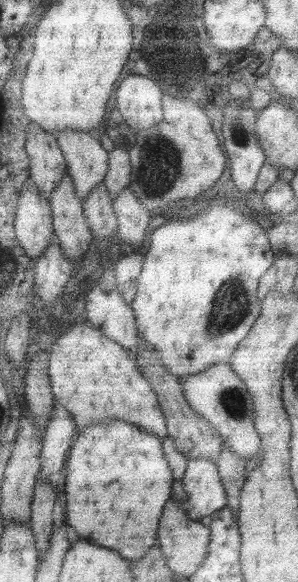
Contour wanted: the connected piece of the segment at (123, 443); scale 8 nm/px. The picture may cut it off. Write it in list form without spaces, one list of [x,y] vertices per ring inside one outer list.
[[[111,420],[81,427],[65,461],[65,523],[85,541],[111,547],[128,563],[138,561],[153,546],[158,529],[157,519],[163,504],[170,498],[173,477],[161,449],[161,440],[151,432],[141,433],[124,421]]]

